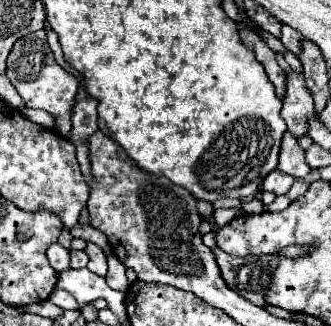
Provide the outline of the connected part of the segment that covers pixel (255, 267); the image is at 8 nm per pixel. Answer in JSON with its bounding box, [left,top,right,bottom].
[212,249,278,305]

